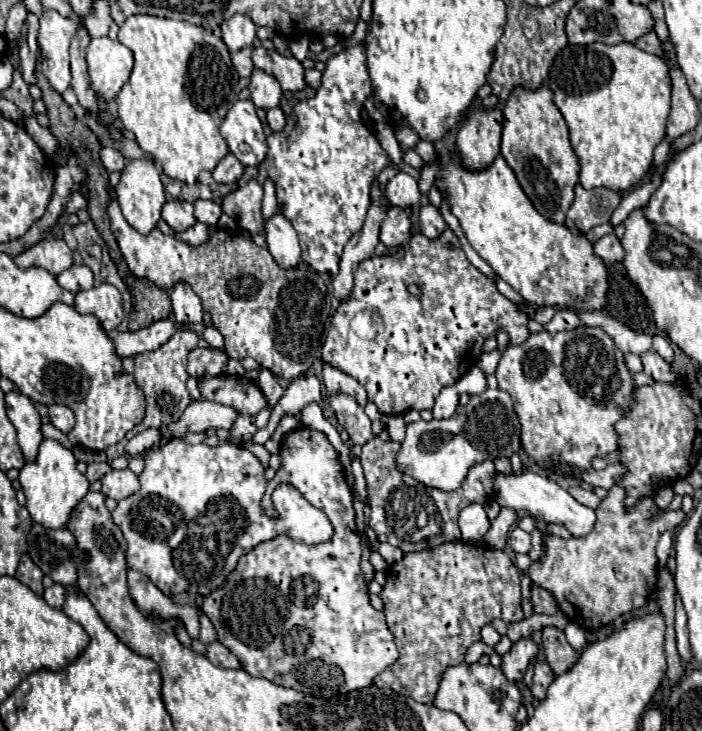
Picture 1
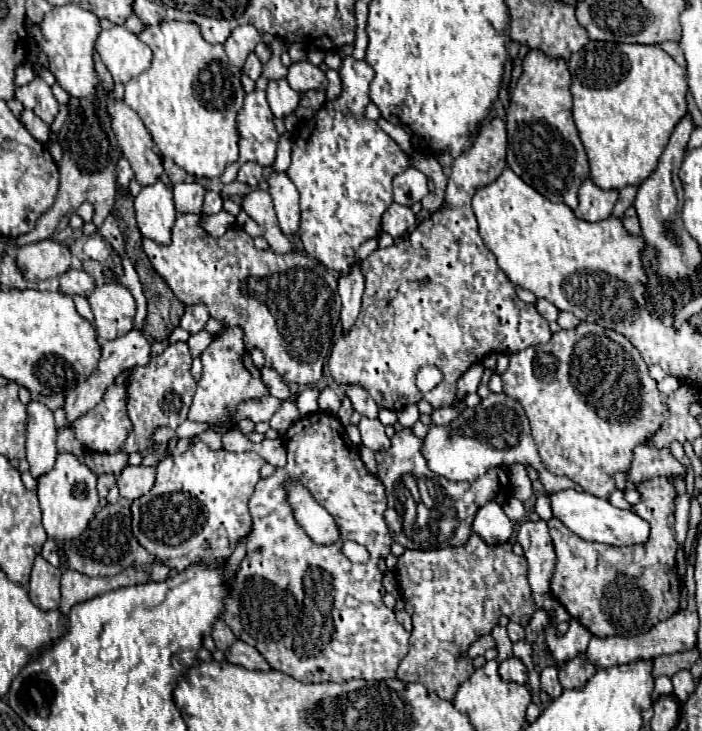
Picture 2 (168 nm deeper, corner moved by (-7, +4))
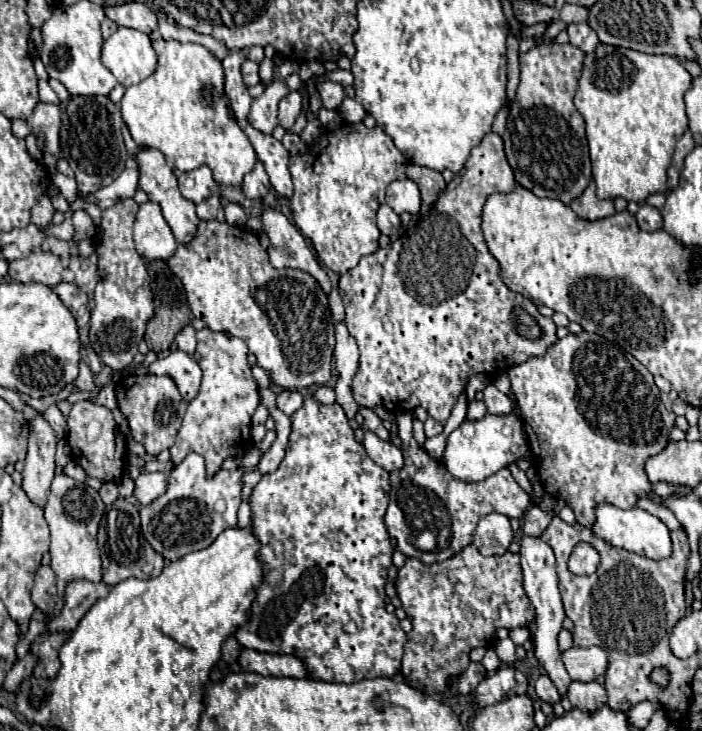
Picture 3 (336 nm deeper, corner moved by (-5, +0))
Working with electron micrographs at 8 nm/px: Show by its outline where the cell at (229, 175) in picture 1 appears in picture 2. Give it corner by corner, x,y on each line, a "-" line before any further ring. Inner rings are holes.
243,163
243,165
239,167
237,181
247,183
251,189
255,189
255,187
259,185
259,181
263,179
261,171
263,171
263,167
261,167
261,165
255,165
255,163

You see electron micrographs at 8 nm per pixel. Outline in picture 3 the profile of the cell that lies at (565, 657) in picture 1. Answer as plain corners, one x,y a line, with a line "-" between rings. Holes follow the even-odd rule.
573,681
567,697
573,703
573,707
585,709
585,713
593,713
593,709
601,709
601,705
607,703
607,691
597,681
591,683

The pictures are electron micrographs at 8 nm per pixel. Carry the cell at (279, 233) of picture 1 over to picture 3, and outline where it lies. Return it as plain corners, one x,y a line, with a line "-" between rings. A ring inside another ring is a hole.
249,123
243,127
243,133
249,137
249,143
253,145
259,161
265,165
265,171
271,179
271,185
275,191
289,199
293,195
291,175
289,175
289,151
277,141
273,135
265,135
259,129
253,129

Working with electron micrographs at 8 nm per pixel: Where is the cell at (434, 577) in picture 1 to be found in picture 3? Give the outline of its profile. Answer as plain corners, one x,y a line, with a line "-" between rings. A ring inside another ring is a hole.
467,545
461,553
435,565
425,565
419,559
409,557
397,575
397,597
401,599
413,625
407,637
401,671
411,687
423,689
429,695
445,693
447,681
459,675
471,663
469,651
479,645
491,645
499,627
525,627
533,621
533,605
529,597
525,597
519,555
509,551
501,557
483,557
475,545

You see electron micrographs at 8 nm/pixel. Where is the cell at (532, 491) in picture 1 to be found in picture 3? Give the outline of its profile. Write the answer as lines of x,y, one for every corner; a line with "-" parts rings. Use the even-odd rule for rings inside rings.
599,505
595,509
595,513
597,513
597,521
593,525
593,533
597,537
609,541
611,545
623,547
623,549
633,551
637,555
645,555
649,559
665,559
665,557
669,557
669,553
673,553
671,531
667,529
667,525
659,517
647,513
639,507
617,509
613,505

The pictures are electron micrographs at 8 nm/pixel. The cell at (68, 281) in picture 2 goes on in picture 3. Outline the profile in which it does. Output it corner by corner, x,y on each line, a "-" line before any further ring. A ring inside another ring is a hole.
59,283
53,287
53,291
65,303
65,307
71,309
71,313
79,321
79,327
85,329
87,327
87,295
73,283

